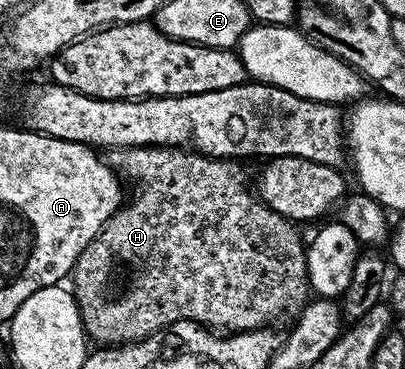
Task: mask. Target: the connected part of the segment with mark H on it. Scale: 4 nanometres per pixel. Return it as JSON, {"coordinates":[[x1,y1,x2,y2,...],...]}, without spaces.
{"coordinates":[[118,147,110,150,107,162,122,180,133,182,133,196,128,196,121,207,103,225,103,229,79,253,77,263,71,272,71,290,77,299,78,309,81,311,81,321,86,336,97,345,124,345,139,343,148,335,157,331,164,331,172,323,186,319,200,323,202,327,220,329,225,333,239,331,260,331,272,328,273,323,281,323,284,319,293,321,305,310,311,299,309,274,305,264,306,240,301,240,298,224,294,220,275,213,251,190,251,183,245,180,245,171,240,162,233,159,210,159,193,149,178,149,175,147]]}

